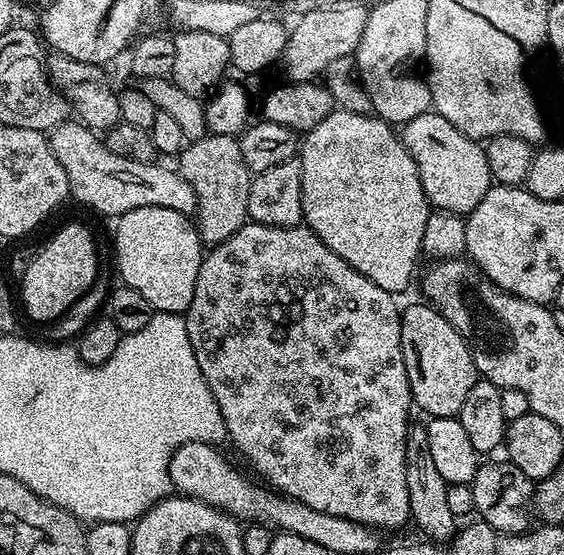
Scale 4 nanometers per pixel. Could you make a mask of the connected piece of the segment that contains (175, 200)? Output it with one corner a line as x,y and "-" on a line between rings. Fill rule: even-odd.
75,120
64,122
51,131
50,145
62,172
66,172
69,195
100,214
119,216
134,208
161,206
191,215
196,209
194,190
175,169
167,170
156,160
139,162
114,156
93,131

